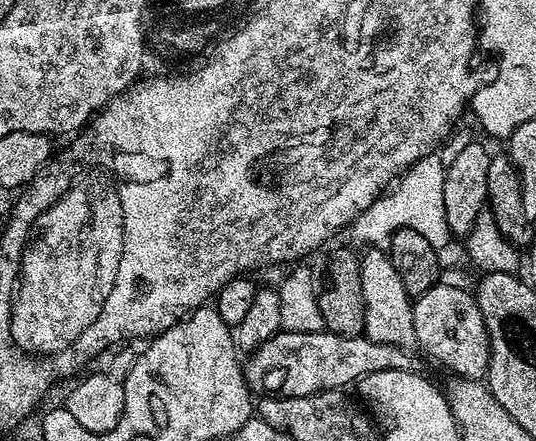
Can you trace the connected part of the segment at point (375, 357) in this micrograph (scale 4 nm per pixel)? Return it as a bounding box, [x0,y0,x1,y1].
[244,329,414,397]

